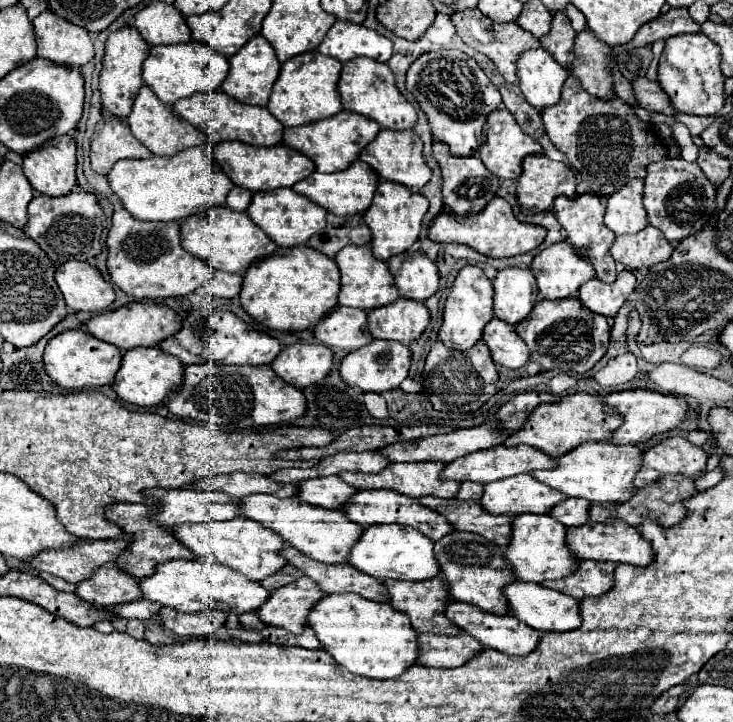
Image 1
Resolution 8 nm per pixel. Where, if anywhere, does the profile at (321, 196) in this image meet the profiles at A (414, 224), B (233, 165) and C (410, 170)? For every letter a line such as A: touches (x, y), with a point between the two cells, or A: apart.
A: touches (372, 197)
B: touches (302, 179)
C: touches (370, 167)

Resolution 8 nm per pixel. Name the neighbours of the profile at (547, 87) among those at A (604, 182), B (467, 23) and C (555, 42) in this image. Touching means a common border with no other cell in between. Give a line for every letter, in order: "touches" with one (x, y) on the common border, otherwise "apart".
A: touches (560, 95)
B: touches (517, 60)
C: touches (553, 56)

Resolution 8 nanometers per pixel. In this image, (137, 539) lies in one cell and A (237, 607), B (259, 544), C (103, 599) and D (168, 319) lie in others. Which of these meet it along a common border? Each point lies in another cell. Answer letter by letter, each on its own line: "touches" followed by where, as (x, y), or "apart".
A: touches (163, 562)
B: touches (181, 543)
C: touches (124, 571)
D: apart

